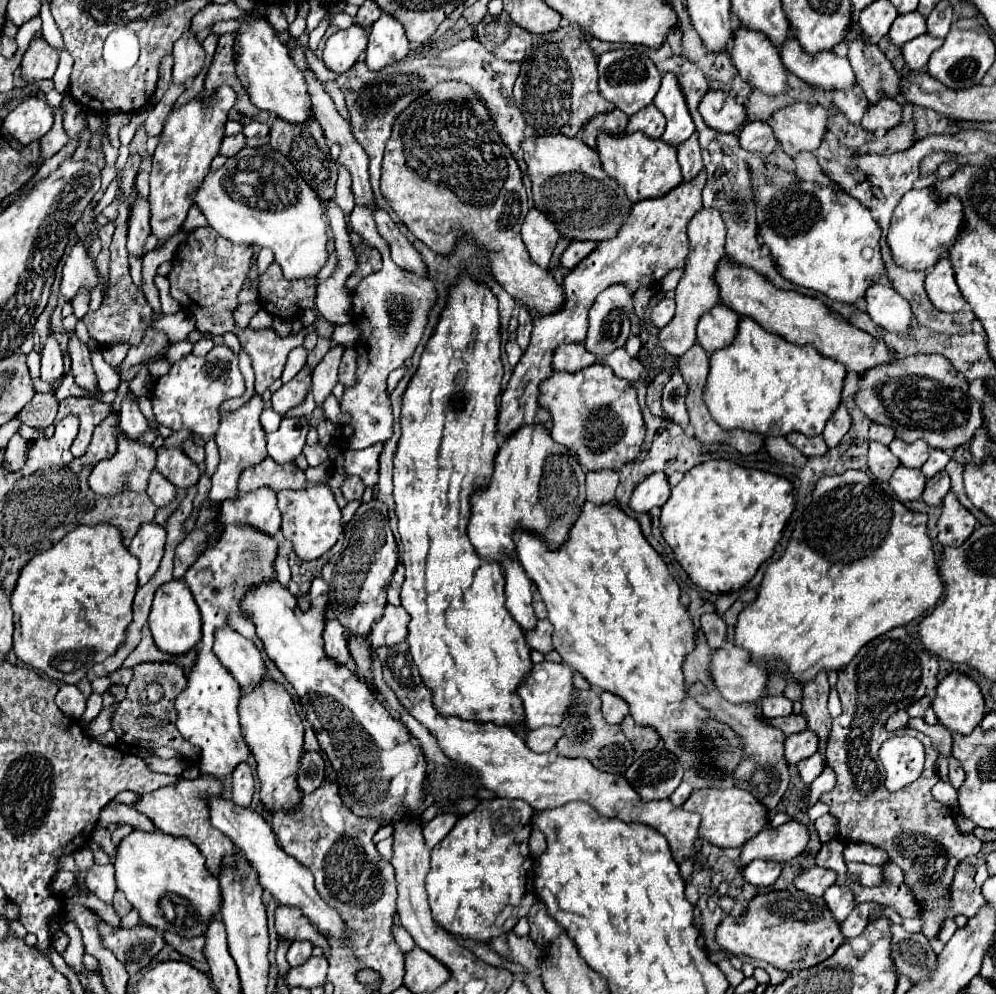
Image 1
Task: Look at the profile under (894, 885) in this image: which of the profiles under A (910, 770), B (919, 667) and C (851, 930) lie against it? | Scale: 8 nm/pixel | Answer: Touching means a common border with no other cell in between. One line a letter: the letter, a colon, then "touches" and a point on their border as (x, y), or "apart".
A: apart
B: touches (908, 886)
C: touches (872, 901)

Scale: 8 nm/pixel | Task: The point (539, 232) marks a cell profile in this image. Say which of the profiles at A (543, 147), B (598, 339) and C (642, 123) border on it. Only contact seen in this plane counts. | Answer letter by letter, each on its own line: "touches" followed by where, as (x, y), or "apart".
A: touches (549, 219)
B: apart
C: apart

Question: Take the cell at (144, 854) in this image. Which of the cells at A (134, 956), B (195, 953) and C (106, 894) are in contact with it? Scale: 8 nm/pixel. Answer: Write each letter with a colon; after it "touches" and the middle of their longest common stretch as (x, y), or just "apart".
A: touches (152, 927)
B: touches (183, 935)
C: touches (114, 876)

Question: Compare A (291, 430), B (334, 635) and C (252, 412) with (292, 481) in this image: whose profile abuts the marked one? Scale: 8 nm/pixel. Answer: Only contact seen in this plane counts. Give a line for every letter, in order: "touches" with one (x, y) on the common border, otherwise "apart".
A: touches (277, 462)
B: apart
C: touches (247, 468)

